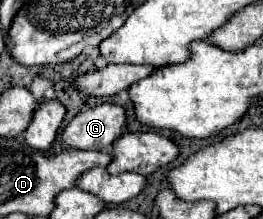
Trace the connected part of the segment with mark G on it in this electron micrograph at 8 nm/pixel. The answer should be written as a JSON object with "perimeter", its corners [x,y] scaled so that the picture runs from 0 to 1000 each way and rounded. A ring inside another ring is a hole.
{"perimeter":[[[441,475],[319,493],[274,539],[274,557],[251,566],[236,603],[236,667],[281,685],[418,694],[426,648],[456,621],[456,584],[471,566],[471,502]]]}

